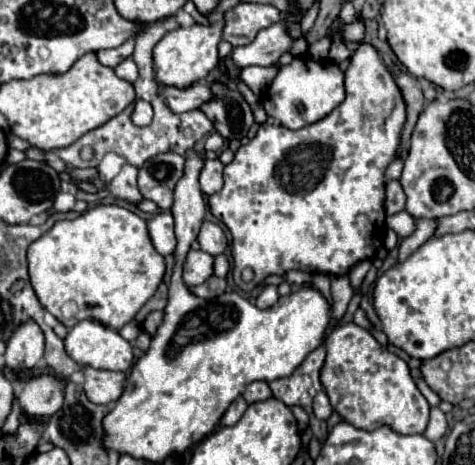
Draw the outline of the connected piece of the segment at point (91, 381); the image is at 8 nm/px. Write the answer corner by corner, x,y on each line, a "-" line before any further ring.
91,366
83,368
85,394
95,404
113,404
123,394
125,374
111,370
97,370

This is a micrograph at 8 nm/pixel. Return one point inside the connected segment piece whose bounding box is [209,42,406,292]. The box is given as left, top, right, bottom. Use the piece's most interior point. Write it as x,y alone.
312,199

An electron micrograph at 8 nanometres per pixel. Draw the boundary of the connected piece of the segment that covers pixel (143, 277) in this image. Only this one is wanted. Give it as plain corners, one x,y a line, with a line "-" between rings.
95,206
75,220
59,220
27,250
29,276
39,302
67,328
81,320
97,320
111,330
121,330
139,308
155,294
165,276
165,258
153,248
147,222
121,206

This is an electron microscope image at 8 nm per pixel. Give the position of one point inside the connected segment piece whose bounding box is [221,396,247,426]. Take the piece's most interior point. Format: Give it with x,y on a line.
237,409

